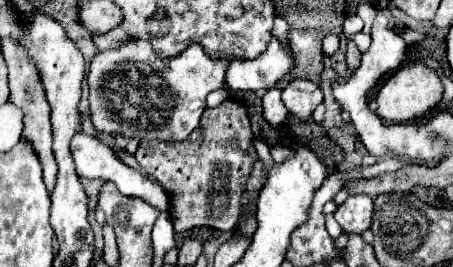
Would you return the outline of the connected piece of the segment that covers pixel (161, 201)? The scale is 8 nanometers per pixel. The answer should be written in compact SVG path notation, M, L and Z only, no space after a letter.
M77 132L73 138L71 138L71 154L73 154L73 162L75 162L75 170L77 170L77 176L81 178L101 178L101 180L109 180L113 182L119 192L123 196L131 196L131 198L141 198L145 202L149 202L153 208L157 208L159 212L165 212L167 210L167 194L165 190L161 190L159 184L151 182L145 174L137 172L135 168L129 168L125 166L103 142L99 142L95 136L89 136L89 134L83 134L83 132Z

